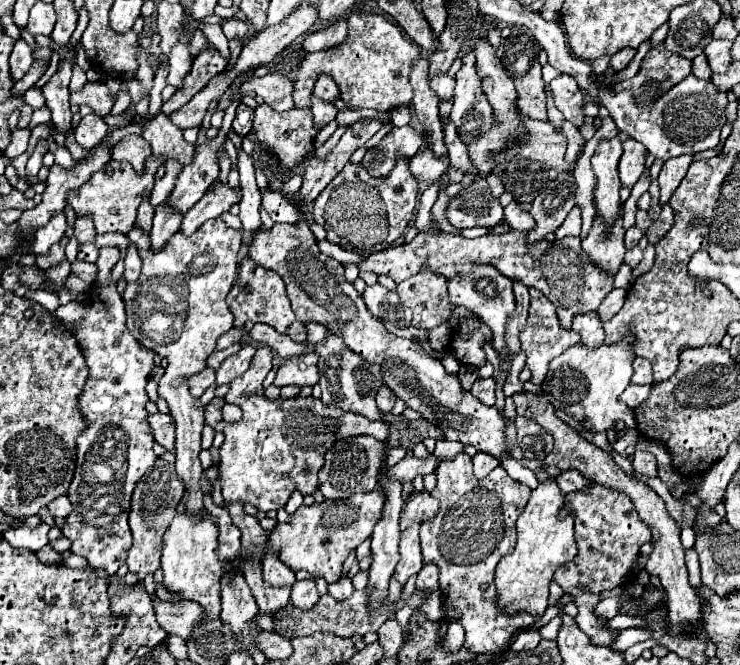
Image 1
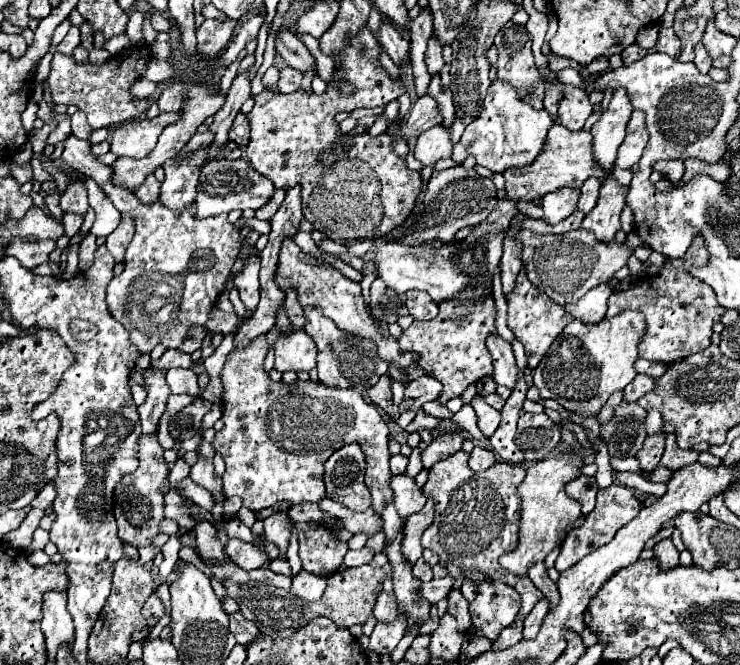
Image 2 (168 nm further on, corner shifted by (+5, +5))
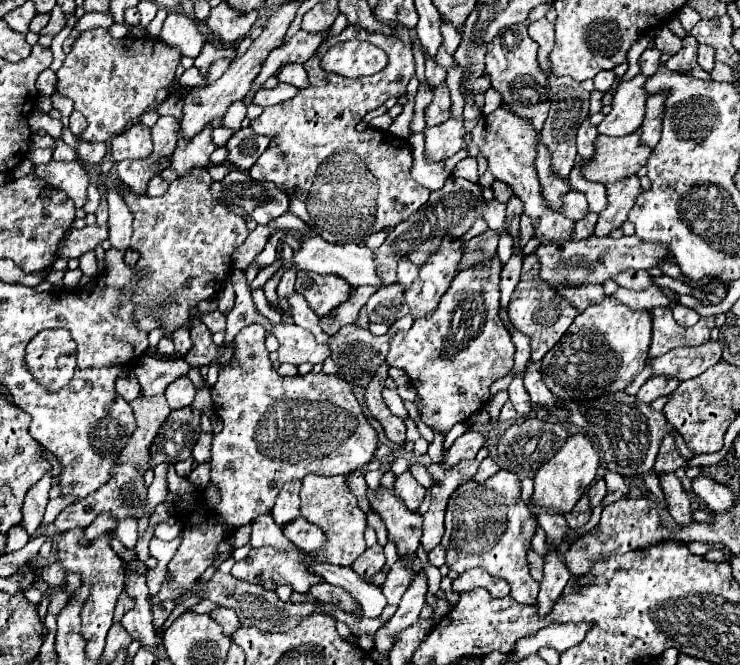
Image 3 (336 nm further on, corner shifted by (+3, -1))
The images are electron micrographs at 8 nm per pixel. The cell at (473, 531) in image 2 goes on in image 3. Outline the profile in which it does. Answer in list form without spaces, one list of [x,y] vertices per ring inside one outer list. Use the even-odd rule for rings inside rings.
[[[499,470],[495,476],[491,476],[487,482],[479,484],[475,480],[467,480],[451,494],[451,500],[445,510],[445,534],[441,538],[441,546],[445,548],[445,564],[449,570],[465,572],[469,568],[483,568],[491,576],[499,576],[509,582],[510,596],[521,604],[537,604],[537,592],[539,584],[531,580],[529,574],[529,562],[527,562],[527,550],[531,548],[531,538],[535,534],[537,522],[535,516],[531,516],[531,510],[521,500],[521,480],[515,472]]]

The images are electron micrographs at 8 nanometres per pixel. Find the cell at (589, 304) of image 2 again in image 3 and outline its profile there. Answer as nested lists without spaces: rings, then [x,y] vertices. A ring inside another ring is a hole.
[[[583,284],[583,288],[567,288],[563,292],[563,298],[579,312],[583,312],[589,304],[601,302],[605,298],[605,292],[603,292],[603,286],[599,284]]]

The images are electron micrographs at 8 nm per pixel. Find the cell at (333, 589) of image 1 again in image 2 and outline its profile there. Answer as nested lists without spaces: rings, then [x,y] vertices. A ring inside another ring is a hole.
[[[297,523],[295,528],[299,536],[299,558],[303,560],[303,570],[329,576],[343,564],[343,556],[349,548],[345,542],[333,538],[329,528],[309,523]]]

